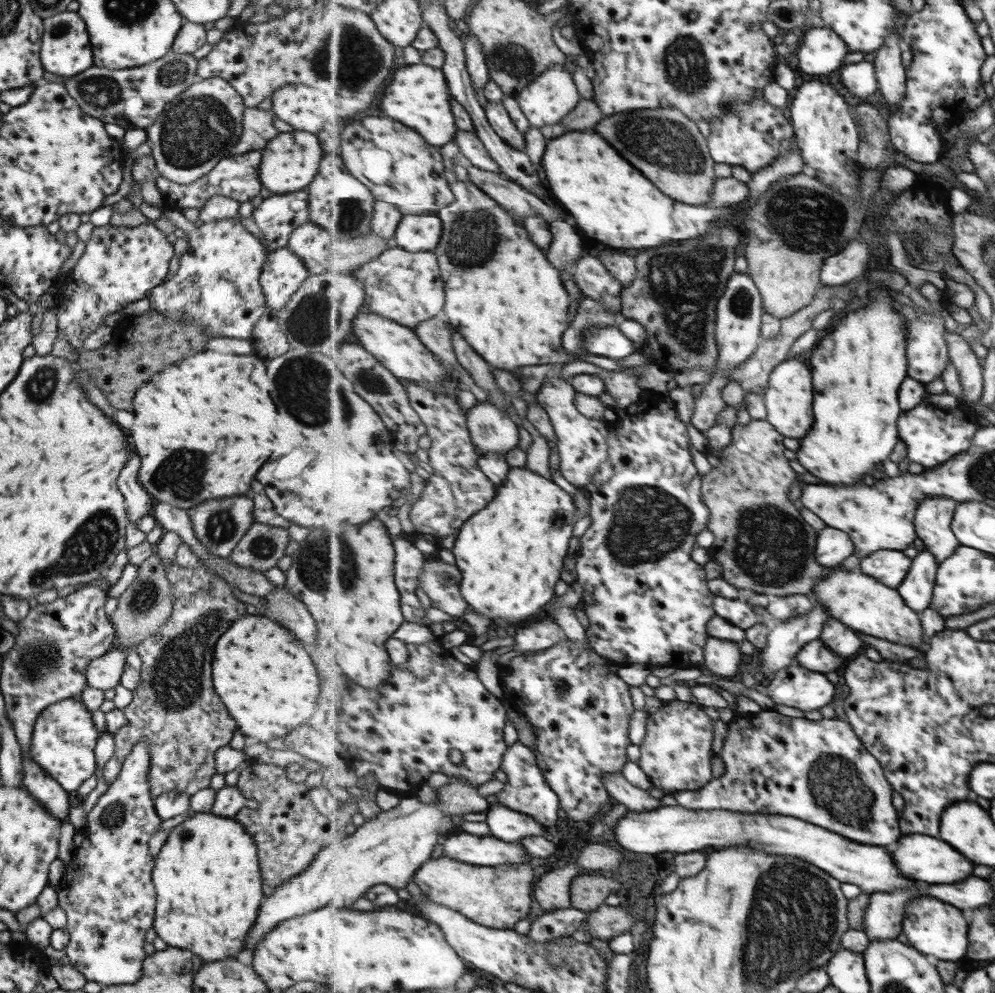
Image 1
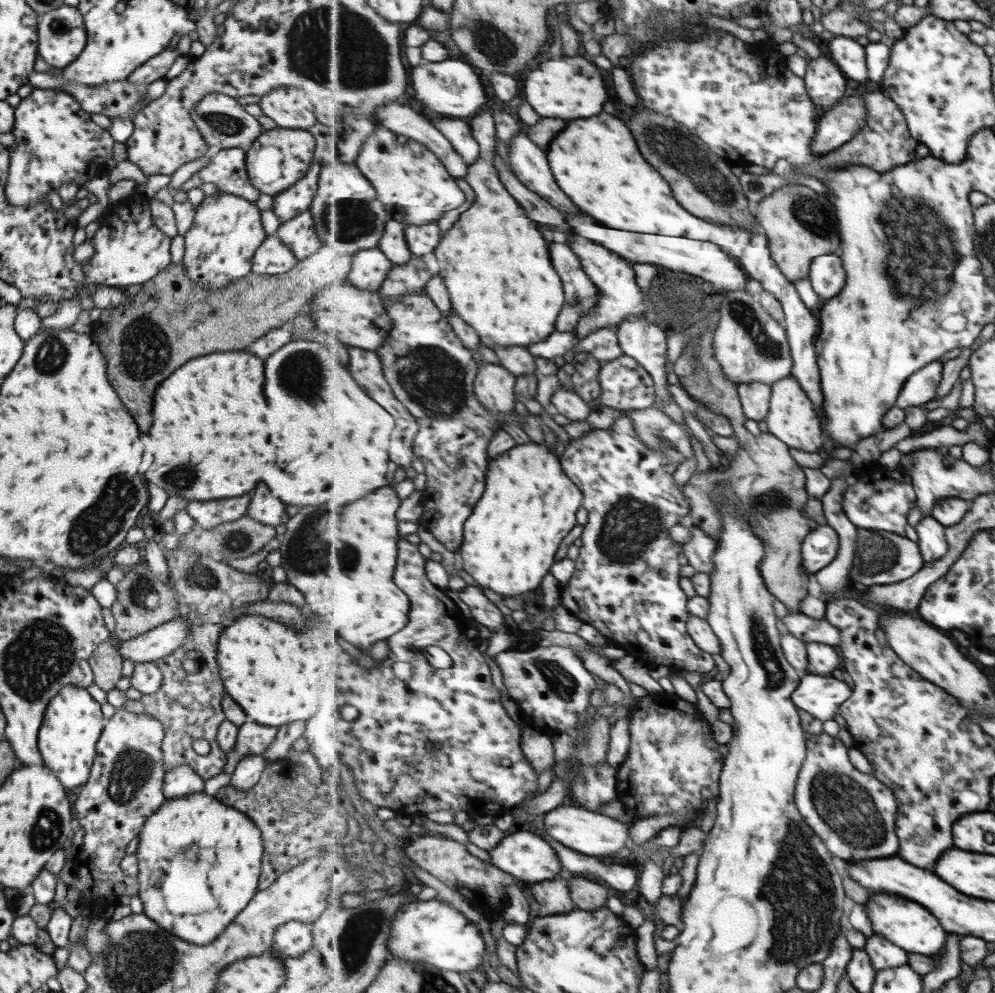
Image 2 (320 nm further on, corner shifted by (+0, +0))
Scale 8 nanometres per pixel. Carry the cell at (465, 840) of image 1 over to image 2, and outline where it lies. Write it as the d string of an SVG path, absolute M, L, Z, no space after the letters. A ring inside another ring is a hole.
M517 832L510 833L503 837L500 845L495 850L489 851L491 856L491 864L500 867L501 870L513 874L519 880L527 880L527 882L543 882L543 880L553 880L561 874L563 864L557 856L557 852L551 848L551 844L541 835L533 834L533 832Z

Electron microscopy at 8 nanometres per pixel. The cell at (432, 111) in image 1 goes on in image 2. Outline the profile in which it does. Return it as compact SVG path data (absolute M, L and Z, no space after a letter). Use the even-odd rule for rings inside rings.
M445 60L445 62L427 62L413 70L413 86L411 95L415 97L425 110L425 114L437 114L443 118L453 117L469 120L475 117L490 101L485 92L483 81L477 76L471 64L461 60Z

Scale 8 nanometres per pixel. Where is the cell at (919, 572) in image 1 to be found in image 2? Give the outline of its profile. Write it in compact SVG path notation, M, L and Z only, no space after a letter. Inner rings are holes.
M929 515L916 524L915 530L918 534L921 552L924 554L926 564L939 561L947 554L947 538L945 538L945 525L941 524L935 517Z

